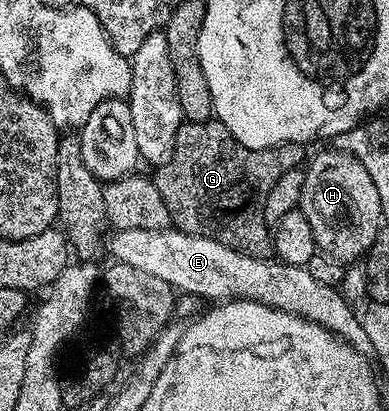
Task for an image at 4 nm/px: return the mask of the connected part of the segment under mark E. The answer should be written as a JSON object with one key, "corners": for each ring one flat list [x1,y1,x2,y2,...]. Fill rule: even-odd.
{"corners":[[132,228,131,230,114,230,111,233,111,238,108,238,108,254,110,250,110,258,115,262,123,262,124,264,132,264,132,268,140,268,143,272,150,273,151,276,156,276,160,280,164,280,169,286,174,287,175,291,184,294,195,294,196,297,209,300,209,298,214,298,210,300,241,300,243,302,259,302,265,306,271,306,276,310,283,310,289,314,295,314,301,318,307,318,310,322,320,322,327,330,331,330,333,334,338,335,343,342,348,342,353,348,353,350,358,350,364,355,369,355,371,353,370,344,368,340,368,335,364,332,362,323,360,321,359,315,356,313,354,315,354,310,349,301,344,297,341,289,329,286,326,282,321,282,316,275,313,274,313,269,304,266,293,266,292,264,284,264,275,260,273,257,269,258,253,258,250,255,241,254,238,251,233,251,232,248,225,247,224,244,218,243,216,240,206,239,204,236,188,235,185,234,183,230,175,230,173,228,167,228,165,230,141,230,140,228]]}

